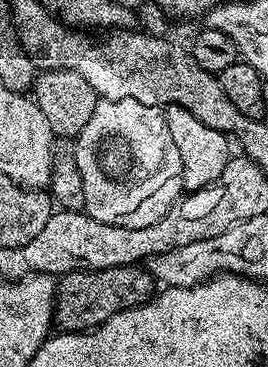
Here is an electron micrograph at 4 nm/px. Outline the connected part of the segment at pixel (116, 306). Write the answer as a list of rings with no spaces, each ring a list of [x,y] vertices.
[[[136,266],[73,270],[60,279],[57,292],[55,326],[61,332],[84,332],[102,326],[111,316],[136,306],[144,306],[154,297],[155,283],[148,269]]]

